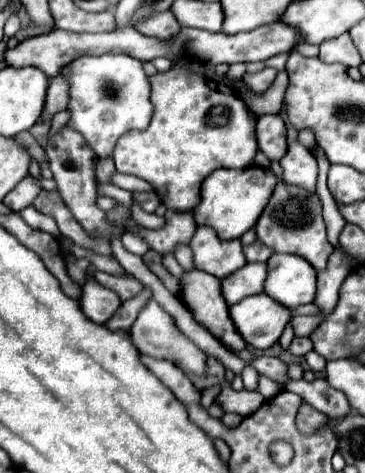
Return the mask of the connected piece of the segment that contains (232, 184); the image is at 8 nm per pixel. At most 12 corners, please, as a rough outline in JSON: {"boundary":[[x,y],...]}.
{"boundary":[[218,169],[200,187],[198,225],[240,239],[276,185],[270,169]]}

